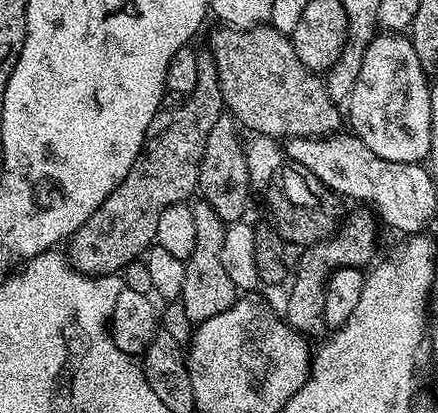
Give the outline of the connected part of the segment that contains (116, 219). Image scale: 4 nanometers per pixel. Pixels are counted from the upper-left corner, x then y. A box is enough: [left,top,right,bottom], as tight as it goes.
[71,61,225,274]

